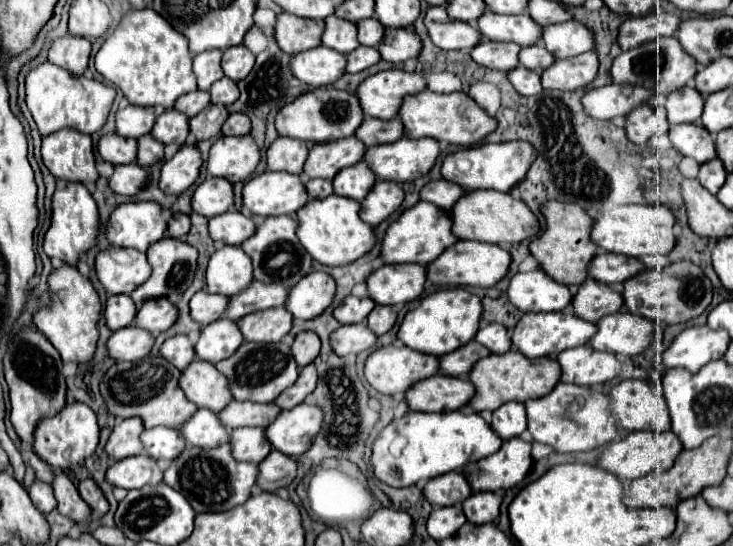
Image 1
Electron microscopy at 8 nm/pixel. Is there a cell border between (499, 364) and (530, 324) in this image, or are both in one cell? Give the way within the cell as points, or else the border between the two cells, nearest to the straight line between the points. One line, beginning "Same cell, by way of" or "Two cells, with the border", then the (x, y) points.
Two cells, with the border (513, 348), (516, 348), (518, 351), (521, 351), (524, 355), (527, 355), (531, 358), (557, 358)

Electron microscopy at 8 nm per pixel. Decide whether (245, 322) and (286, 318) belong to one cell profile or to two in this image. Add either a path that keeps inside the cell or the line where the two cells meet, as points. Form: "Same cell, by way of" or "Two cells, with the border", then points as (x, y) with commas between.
Same cell, by way of (266, 319)

